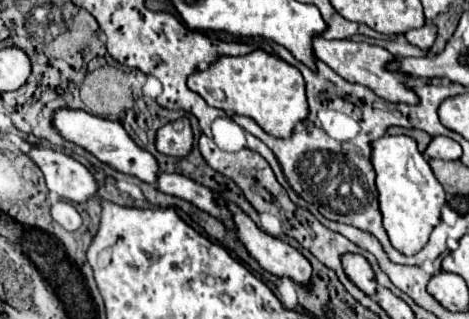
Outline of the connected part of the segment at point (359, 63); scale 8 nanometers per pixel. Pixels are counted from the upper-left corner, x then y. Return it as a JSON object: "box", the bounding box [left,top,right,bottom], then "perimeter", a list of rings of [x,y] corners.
{"box":[313,37,417,103],"perimeter":[[[313,37],[313,53],[317,55],[317,59],[321,59],[323,63],[327,63],[343,79],[347,79],[351,83],[365,85],[365,87],[373,89],[379,97],[387,99],[387,101],[395,101],[395,103],[417,103],[417,95],[413,91],[409,91],[407,85],[405,85],[407,75],[403,75],[403,73],[389,73],[385,69],[385,65],[393,59],[393,55],[389,51],[377,47],[377,45],[355,43],[355,41],[349,41],[349,39],[327,41],[323,37]]]}

